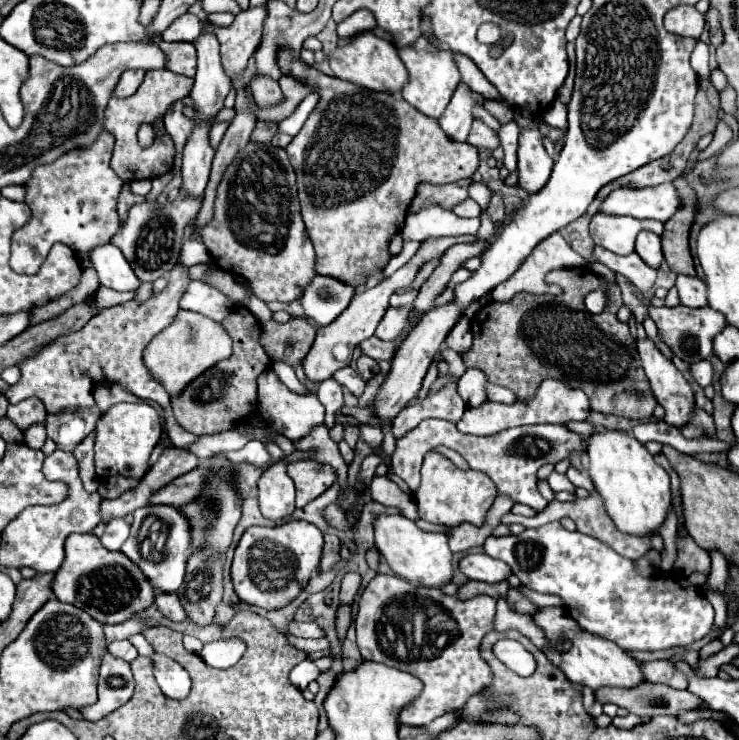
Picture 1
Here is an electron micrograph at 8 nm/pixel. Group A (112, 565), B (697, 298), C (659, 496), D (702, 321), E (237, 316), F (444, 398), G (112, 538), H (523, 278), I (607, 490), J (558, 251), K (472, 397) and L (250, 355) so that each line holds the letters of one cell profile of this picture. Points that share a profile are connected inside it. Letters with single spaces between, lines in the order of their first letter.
A
B
C I
D
E L
F
G
H J
K

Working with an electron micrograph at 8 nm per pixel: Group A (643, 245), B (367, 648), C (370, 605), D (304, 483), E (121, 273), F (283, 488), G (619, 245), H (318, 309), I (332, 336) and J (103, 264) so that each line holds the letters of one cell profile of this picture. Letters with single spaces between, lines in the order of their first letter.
A
B C
D
E J
F
G
H
I

